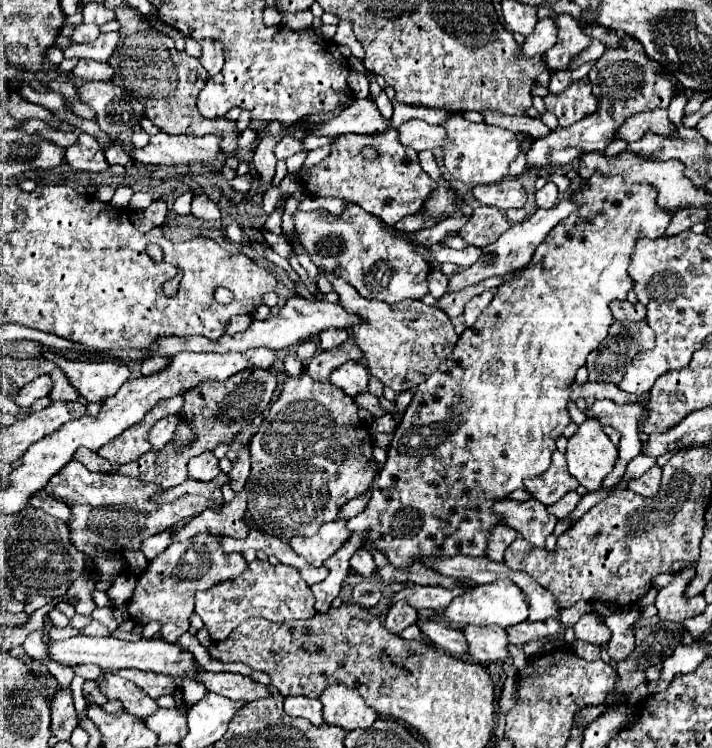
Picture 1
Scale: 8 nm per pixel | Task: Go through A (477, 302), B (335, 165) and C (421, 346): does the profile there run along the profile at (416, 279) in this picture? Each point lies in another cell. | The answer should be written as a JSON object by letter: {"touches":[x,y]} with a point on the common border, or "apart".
{"A":"apart","B":{"touches":[371,214]},"C":{"touches":[366,297]}}

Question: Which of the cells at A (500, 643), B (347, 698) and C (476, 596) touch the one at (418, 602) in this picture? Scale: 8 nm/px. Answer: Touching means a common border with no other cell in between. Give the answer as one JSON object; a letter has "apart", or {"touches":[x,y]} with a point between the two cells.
{"A":"apart","B":"apart","C":{"touches":[455,597]}}

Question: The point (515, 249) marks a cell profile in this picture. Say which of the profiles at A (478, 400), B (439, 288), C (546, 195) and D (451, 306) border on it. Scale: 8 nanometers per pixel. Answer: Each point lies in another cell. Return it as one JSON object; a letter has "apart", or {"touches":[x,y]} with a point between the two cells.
{"A":{"touches":[547,234]},"B":{"touches":[447,284]},"C":{"touches":[547,208]},"D":{"touches":[479,282]}}

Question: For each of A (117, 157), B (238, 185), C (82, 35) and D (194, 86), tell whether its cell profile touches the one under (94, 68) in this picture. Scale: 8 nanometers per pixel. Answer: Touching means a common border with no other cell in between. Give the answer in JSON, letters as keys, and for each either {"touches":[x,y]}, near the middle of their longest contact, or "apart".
{"A":"apart","B":"apart","C":"apart","D":{"touches":[112,68]}}

